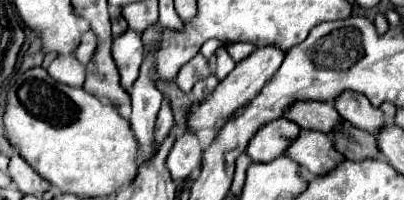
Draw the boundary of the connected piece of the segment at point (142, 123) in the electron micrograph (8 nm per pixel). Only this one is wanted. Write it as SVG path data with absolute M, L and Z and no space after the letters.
M146 55L140 71L140 79L132 87L132 115L130 125L134 129L134 135L144 151L144 161L148 161L158 145L154 141L154 123L156 115L160 111L162 95L154 85L154 79L150 77L150 71L154 71L154 55Z

